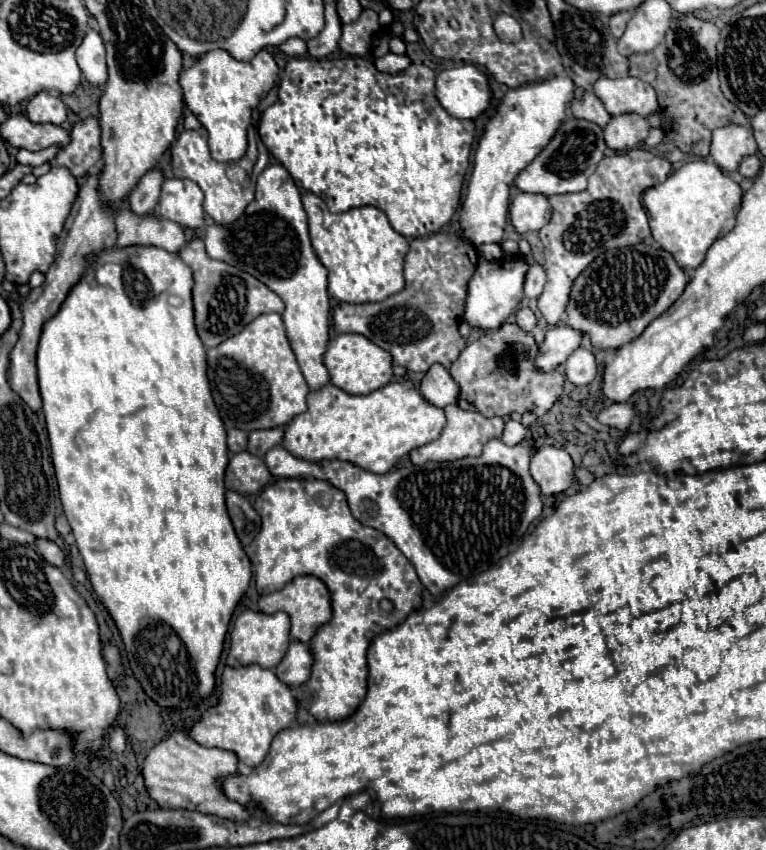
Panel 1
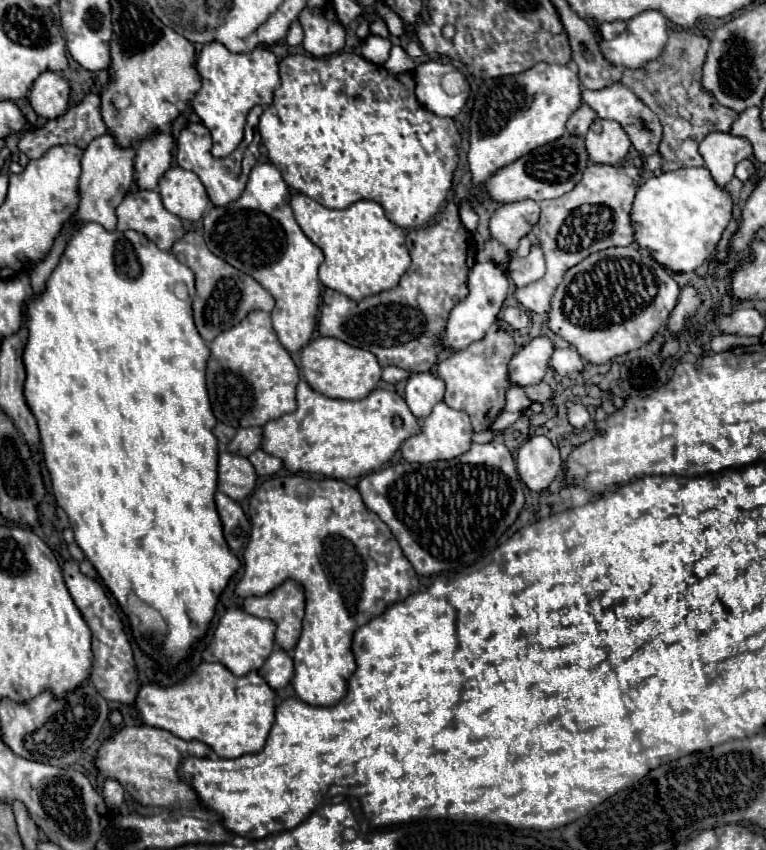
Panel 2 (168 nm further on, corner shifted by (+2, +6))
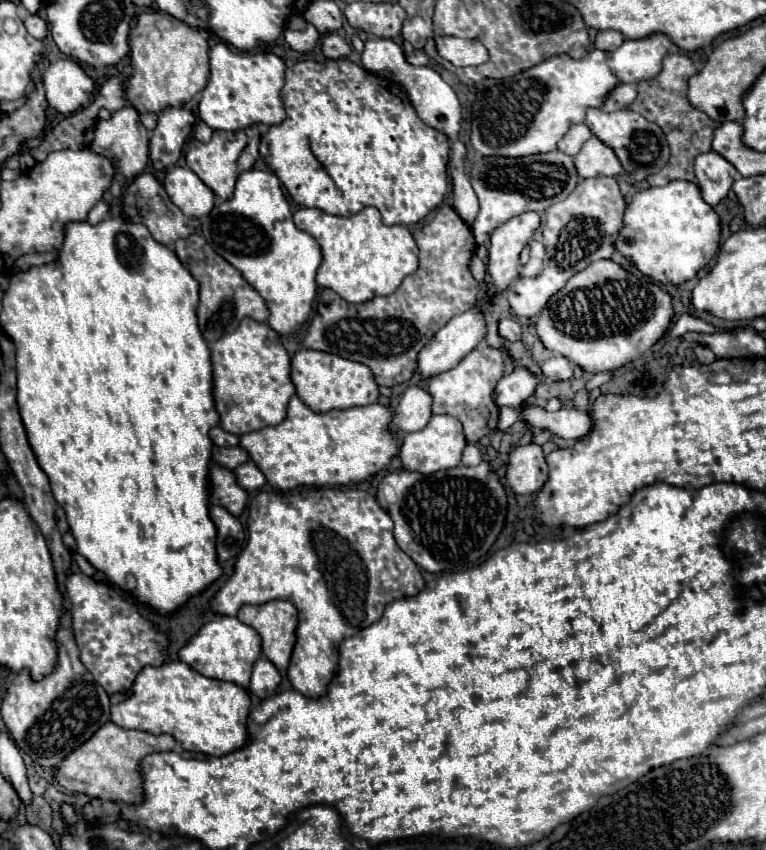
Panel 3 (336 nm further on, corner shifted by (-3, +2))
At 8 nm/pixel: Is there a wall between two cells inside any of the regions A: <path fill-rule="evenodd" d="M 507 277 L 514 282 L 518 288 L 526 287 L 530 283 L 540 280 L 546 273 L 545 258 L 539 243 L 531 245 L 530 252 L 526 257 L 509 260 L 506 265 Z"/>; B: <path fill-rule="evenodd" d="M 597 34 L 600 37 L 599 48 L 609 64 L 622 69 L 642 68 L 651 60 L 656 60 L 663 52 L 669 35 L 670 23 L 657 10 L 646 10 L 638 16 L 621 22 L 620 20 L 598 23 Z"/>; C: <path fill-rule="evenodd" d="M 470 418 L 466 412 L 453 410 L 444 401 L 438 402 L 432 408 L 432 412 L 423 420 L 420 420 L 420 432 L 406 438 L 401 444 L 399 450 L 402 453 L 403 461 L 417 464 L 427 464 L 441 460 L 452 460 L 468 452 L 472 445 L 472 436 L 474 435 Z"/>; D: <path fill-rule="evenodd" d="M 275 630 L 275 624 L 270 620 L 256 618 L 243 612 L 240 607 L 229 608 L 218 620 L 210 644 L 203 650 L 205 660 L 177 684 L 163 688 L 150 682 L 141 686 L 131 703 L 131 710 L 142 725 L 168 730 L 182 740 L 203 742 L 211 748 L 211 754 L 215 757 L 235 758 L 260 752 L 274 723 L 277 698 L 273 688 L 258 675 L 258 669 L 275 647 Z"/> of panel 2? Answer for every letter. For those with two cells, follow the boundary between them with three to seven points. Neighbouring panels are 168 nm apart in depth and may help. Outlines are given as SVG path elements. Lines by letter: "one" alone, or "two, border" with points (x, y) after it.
A: one
B: two, border (627, 22), (625, 30), (621, 34), (611, 39), (600, 40)
C: one
D: two, border (204, 660), (219, 662), (236, 675), (243, 675), (253, 670), (257, 671)

